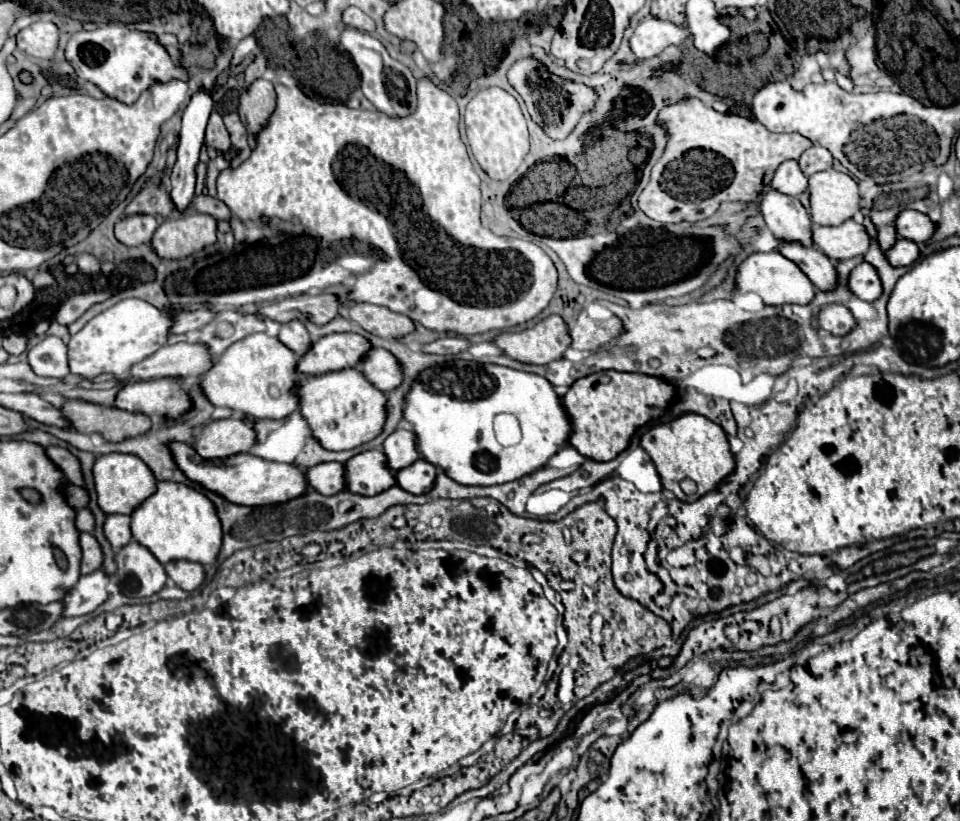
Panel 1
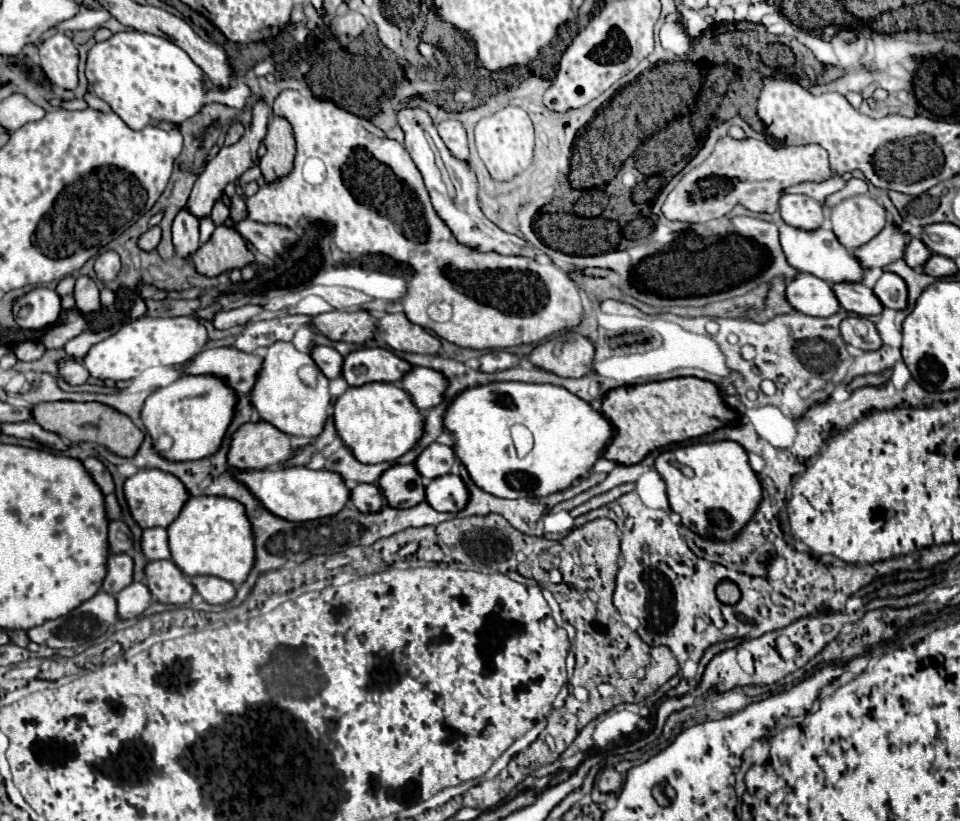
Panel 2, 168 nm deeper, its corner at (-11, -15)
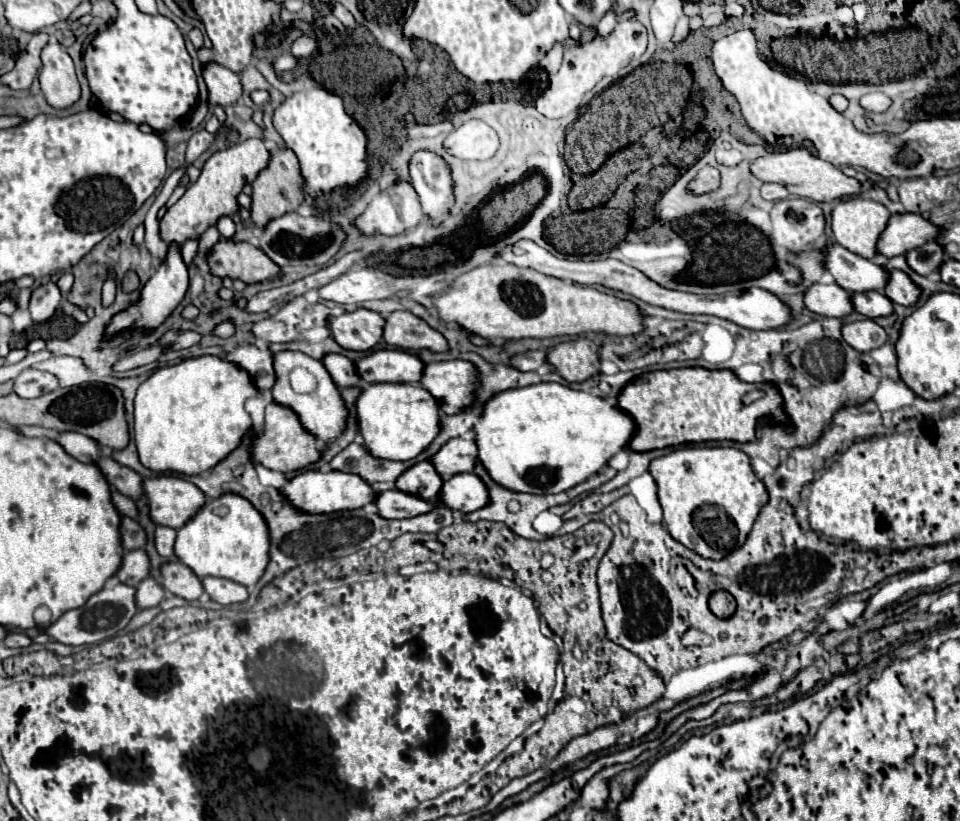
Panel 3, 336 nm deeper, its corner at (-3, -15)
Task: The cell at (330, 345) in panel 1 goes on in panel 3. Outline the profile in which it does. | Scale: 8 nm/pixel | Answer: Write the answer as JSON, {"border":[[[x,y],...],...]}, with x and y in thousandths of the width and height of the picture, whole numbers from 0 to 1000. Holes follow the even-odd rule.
{"border":[[[393,426],[372,441],[372,453],[380,465],[436,465],[441,438],[422,426]]]}

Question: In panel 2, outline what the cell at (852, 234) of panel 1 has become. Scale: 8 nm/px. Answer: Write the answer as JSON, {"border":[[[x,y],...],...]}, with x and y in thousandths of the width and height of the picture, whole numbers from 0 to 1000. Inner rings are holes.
{"border":[[[924,273],[909,292],[891,302],[886,309],[895,317],[895,322],[899,322],[899,326],[909,326],[909,324],[920,326],[941,314],[941,305],[943,305],[941,287],[934,285],[930,273]]]}

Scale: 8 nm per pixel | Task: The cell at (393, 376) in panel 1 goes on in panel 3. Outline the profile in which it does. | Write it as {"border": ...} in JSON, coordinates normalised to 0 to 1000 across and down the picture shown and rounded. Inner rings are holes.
{"border":[[[468,438],[468,441],[455,441],[445,443],[441,451],[439,468],[449,477],[451,485],[457,487],[461,504],[478,504],[482,497],[493,495],[495,477],[499,473],[499,451],[493,441],[486,438]]]}

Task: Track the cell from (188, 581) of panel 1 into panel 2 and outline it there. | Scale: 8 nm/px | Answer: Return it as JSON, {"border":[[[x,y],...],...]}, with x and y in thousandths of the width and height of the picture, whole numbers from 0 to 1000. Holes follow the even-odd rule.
{"border":[[[201,702],[199,711],[203,711],[205,724],[209,724],[218,736],[234,736],[245,726],[245,714],[224,702]]]}

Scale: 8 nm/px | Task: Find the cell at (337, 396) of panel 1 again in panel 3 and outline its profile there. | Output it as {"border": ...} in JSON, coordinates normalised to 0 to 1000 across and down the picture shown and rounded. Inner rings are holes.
{"border":[[[386,468],[372,487],[372,509],[384,551],[403,560],[430,560],[459,526],[457,490],[439,468]]]}

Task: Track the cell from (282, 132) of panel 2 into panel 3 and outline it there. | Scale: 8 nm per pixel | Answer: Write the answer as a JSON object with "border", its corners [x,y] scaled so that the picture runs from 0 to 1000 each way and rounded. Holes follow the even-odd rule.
{"border":[[[282,183],[282,195],[280,202],[268,214],[268,219],[264,222],[264,251],[261,251],[261,268],[264,273],[274,280],[278,275],[278,268],[291,266],[299,258],[309,256],[318,244],[320,236],[316,234],[316,214],[311,210],[311,195],[305,188],[305,183]]]}

